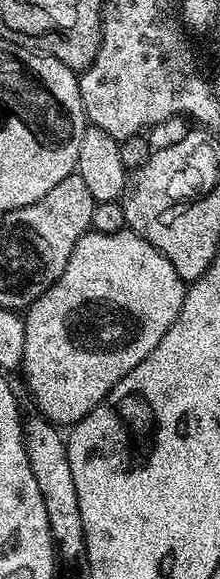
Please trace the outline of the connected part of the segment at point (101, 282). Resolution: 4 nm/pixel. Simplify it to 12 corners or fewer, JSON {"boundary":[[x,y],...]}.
{"boundary":[[84,234],[24,313],[37,412],[82,421],[164,339],[187,282]]}

